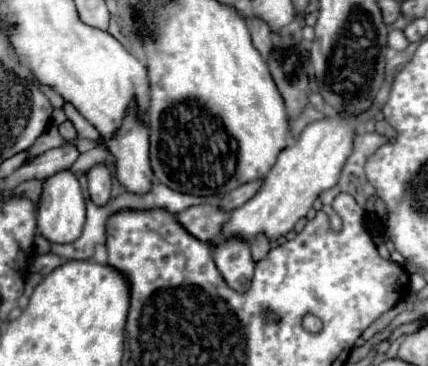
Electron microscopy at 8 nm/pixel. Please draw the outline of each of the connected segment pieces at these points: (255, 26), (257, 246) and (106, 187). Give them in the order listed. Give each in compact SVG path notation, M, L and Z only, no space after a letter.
M246 18L246 24L250 28L250 34L252 34L252 42L256 46L256 50L266 58L268 52L272 50L272 40L270 40L270 34L272 30L268 28L268 24L260 18Z
M264 234L254 236L252 242L250 242L250 250L252 250L252 258L254 258L256 262L262 260L262 258L268 254L268 250L270 250L270 242L268 242L268 238L266 238Z
M96 164L86 172L88 178L88 192L94 204L102 206L110 200L110 188L112 188L112 172L106 164Z

